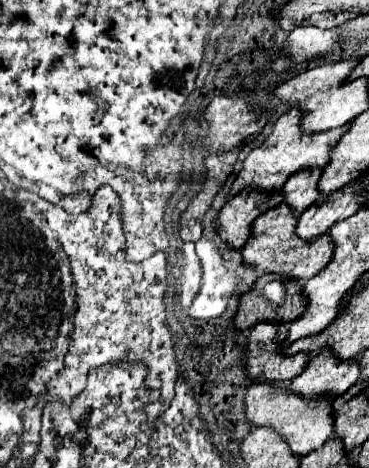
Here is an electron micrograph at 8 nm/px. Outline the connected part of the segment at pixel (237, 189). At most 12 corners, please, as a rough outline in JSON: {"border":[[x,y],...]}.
{"border":[[299,112],[275,120],[245,158],[227,200],[247,188],[279,192],[293,172],[325,166],[335,130],[299,130]]}

